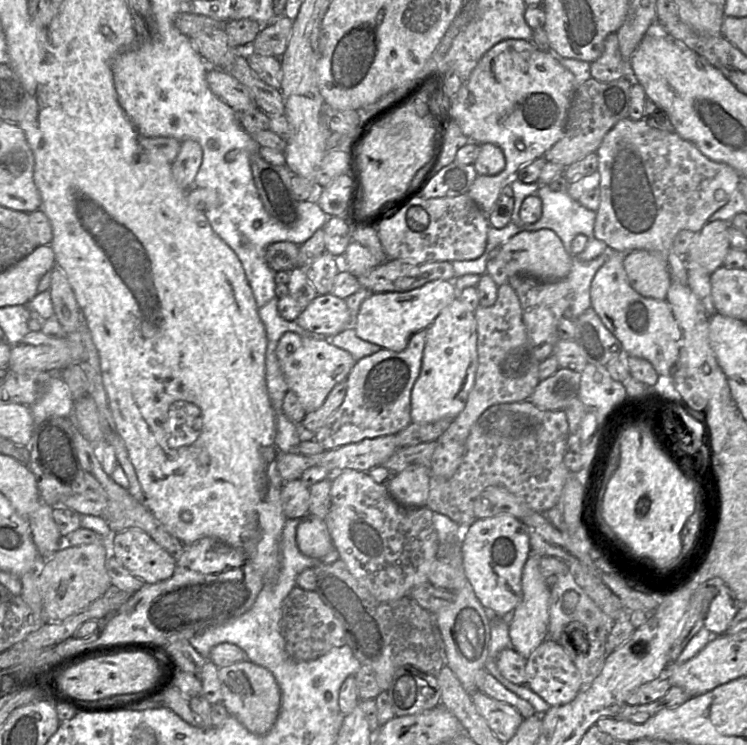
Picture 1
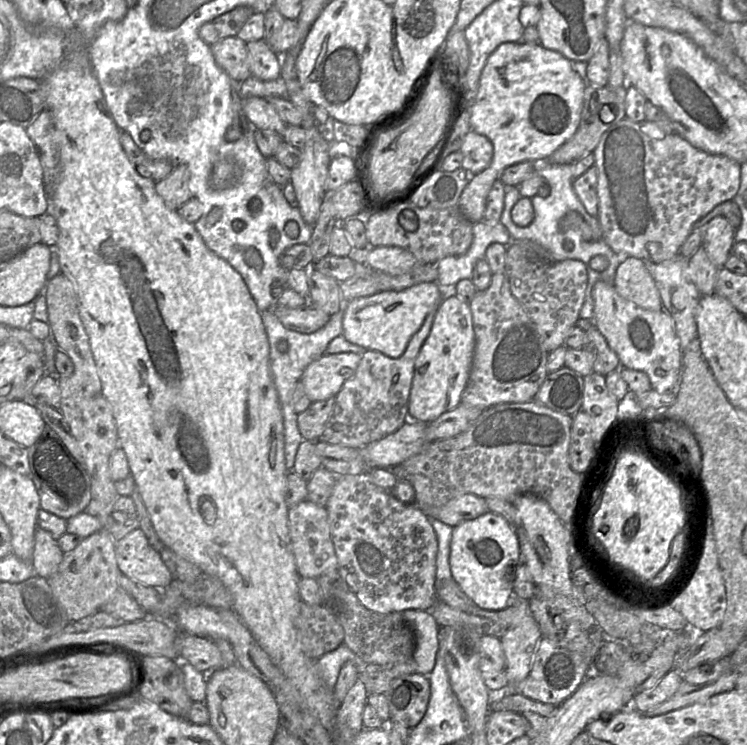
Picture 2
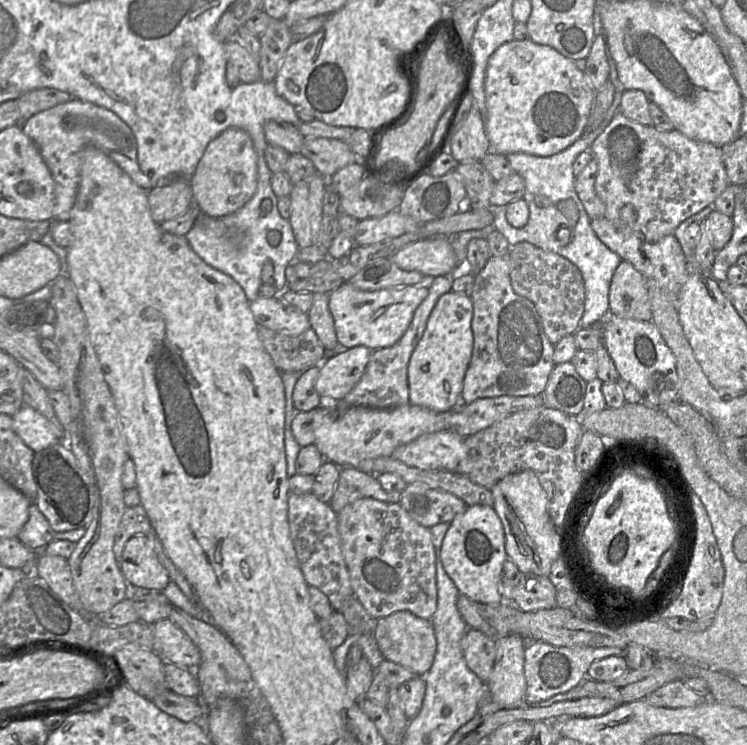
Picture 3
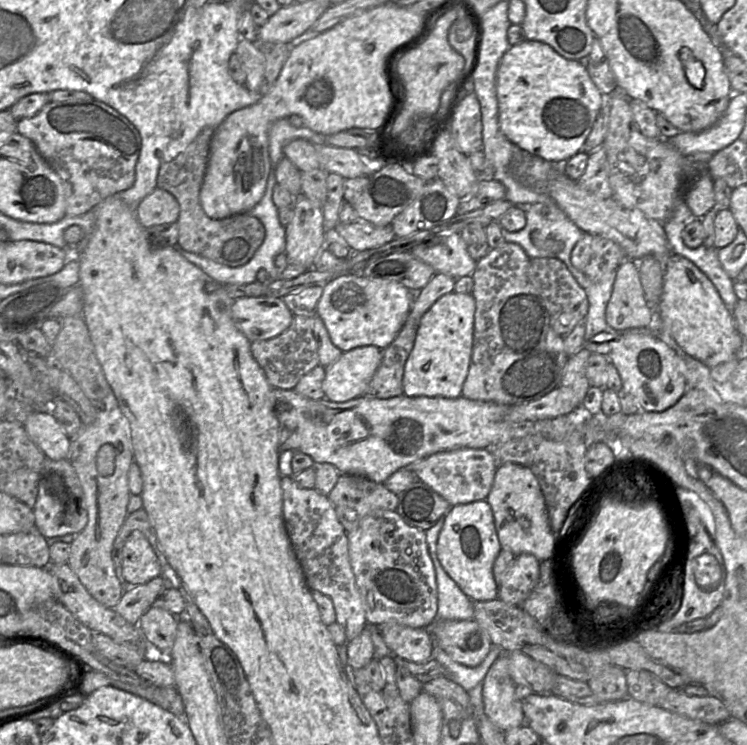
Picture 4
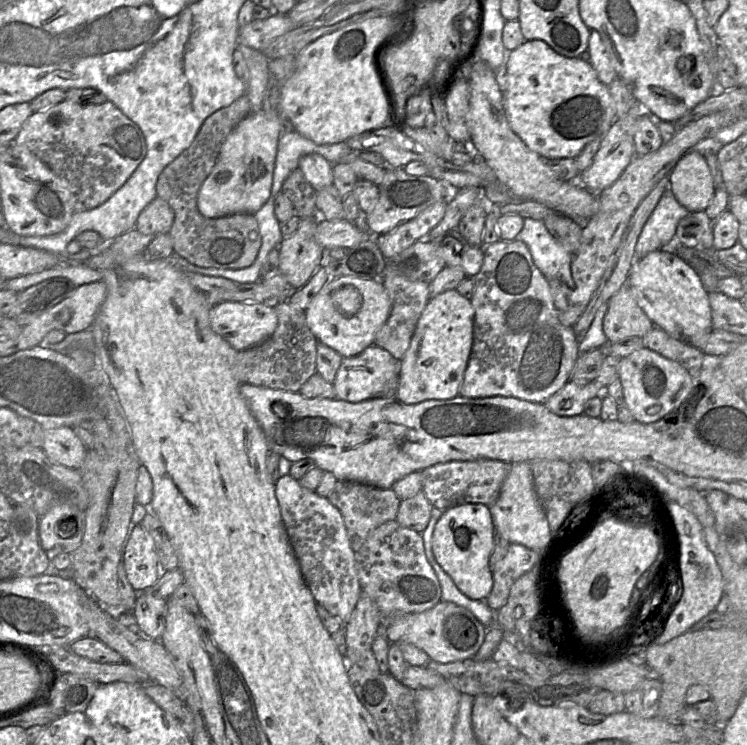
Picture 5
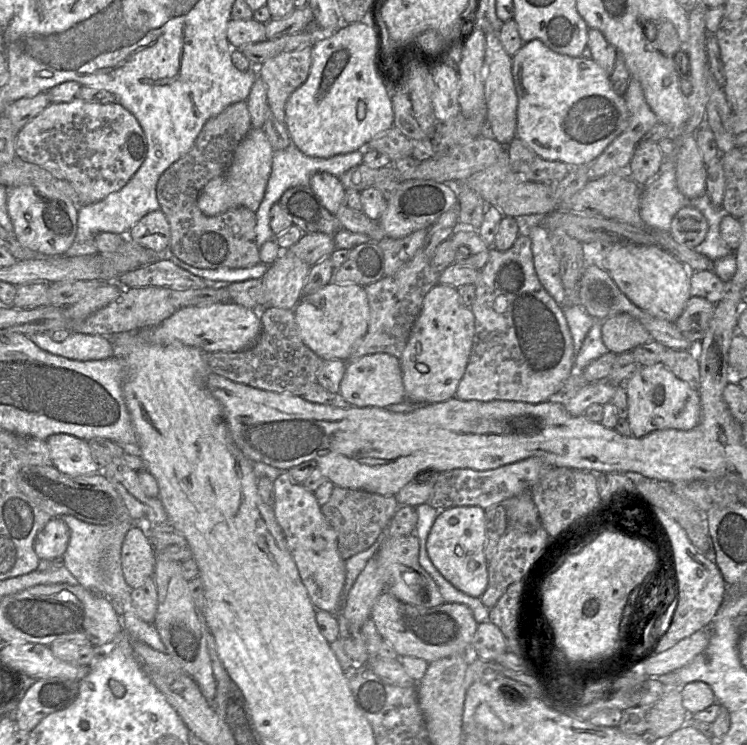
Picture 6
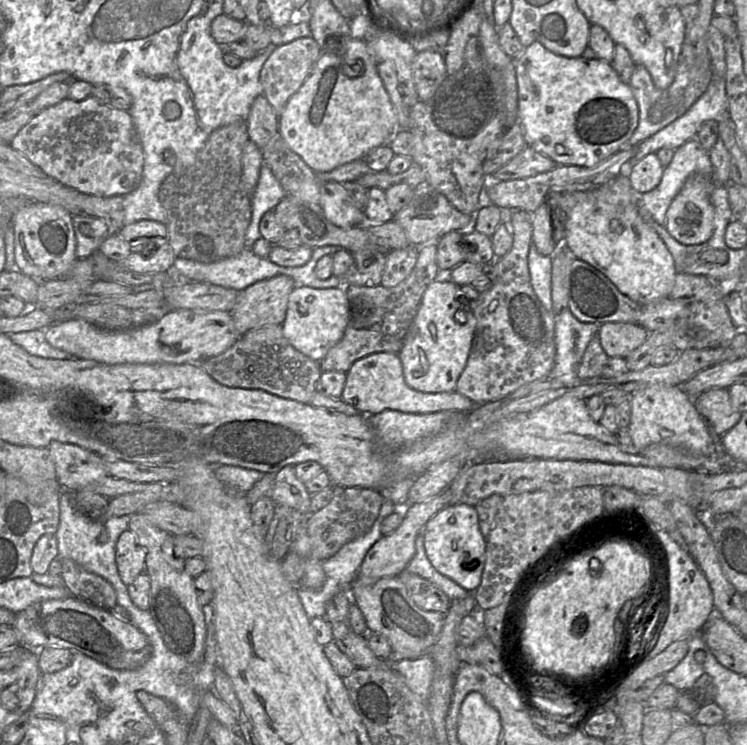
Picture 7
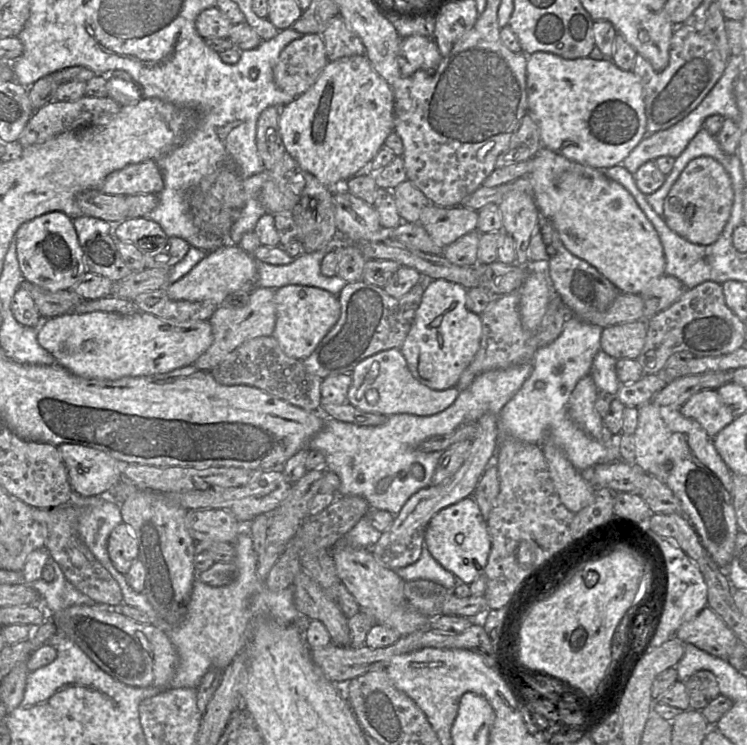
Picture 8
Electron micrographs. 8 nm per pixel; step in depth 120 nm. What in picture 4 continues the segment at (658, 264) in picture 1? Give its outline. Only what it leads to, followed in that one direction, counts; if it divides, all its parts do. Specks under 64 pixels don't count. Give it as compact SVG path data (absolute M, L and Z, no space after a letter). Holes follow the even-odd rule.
M626 259L616 271L606 323L614 330L628 330L645 328L652 320L653 312L645 301L636 262Z

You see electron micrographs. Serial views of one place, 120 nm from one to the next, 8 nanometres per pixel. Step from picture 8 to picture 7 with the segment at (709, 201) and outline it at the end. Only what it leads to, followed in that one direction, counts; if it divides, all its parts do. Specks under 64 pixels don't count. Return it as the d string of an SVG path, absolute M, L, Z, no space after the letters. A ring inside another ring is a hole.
M698 173L690 175L667 208L665 229L679 243L696 245L704 243L712 237L714 231L714 207L710 197L714 184L711 177Z

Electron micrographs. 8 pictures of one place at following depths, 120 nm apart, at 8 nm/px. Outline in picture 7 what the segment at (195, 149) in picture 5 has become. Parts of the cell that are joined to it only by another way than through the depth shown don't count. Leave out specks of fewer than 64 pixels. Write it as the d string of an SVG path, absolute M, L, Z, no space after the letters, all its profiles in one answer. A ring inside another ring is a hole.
M246 120L221 126L210 133L191 166L170 174L162 182L159 201L167 214L168 243L176 257L212 263L245 248L252 205L243 190L241 159L248 140Z

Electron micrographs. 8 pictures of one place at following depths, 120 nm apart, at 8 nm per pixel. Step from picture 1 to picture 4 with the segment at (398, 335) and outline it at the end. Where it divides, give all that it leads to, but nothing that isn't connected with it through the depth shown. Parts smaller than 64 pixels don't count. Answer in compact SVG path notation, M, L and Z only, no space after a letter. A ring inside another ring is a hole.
M361 274L340 276L329 282L317 303L318 315L332 343L343 353L363 346L388 347L404 326L415 293L402 284L384 279L370 279Z

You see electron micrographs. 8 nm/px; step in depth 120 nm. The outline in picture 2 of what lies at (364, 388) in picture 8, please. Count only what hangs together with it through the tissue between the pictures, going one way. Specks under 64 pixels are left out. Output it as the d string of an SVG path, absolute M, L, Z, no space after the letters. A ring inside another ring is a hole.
M353 352L324 354L307 366L299 381L312 402L335 397L355 373L362 356Z

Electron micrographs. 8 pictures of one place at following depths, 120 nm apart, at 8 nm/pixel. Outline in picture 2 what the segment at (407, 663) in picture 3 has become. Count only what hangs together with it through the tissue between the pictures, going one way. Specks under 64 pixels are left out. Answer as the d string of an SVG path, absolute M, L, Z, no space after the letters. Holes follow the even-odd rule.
M408 609L402 612L405 621L412 627L415 636L414 660L419 674L430 674L439 650L439 626L427 611Z

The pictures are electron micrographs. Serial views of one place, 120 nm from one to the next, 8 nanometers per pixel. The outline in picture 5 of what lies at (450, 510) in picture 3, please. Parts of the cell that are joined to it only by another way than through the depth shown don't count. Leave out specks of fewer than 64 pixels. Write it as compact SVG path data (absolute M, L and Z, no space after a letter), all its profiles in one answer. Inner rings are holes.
M423 491L414 497L401 500L396 521L400 526L422 533L430 520L433 506Z

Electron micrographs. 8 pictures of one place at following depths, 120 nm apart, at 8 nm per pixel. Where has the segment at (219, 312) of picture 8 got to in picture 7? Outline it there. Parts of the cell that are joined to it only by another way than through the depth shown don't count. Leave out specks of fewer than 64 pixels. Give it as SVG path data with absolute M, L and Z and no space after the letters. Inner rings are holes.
M286 275L261 280L239 291L230 311L239 336L265 325L280 325L287 312L289 295L296 287Z

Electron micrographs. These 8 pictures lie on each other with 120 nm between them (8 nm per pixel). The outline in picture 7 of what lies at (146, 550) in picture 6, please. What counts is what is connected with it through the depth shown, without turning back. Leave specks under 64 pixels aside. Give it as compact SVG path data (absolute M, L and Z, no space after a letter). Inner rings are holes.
M129 529L122 532L118 538L115 560L118 573L127 586L145 571L146 551Z

